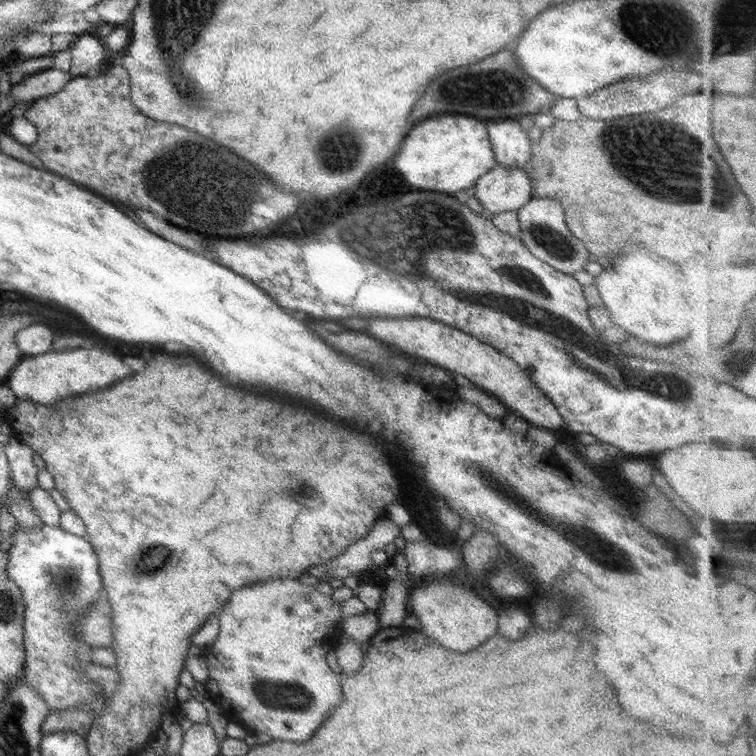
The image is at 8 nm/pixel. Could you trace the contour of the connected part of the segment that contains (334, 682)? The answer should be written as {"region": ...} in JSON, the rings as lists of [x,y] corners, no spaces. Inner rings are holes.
{"region":[[[272,578],[272,582],[264,582],[264,584],[256,584],[256,586],[248,586],[242,588],[238,592],[234,592],[234,598],[230,598],[226,608],[216,612],[216,618],[220,621],[220,632],[218,638],[212,642],[210,654],[214,660],[208,660],[208,668],[210,674],[205,682],[205,687],[209,694],[209,698],[222,709],[222,714],[227,718],[233,719],[240,725],[248,726],[252,730],[264,732],[270,735],[273,739],[279,738],[280,740],[290,740],[290,742],[303,742],[309,741],[314,733],[327,721],[329,714],[335,711],[339,706],[342,696],[341,678],[340,675],[334,673],[330,669],[330,665],[326,663],[326,658],[329,652],[332,652],[339,644],[341,636],[341,623],[346,610],[341,602],[334,600],[330,596],[324,596],[321,592],[316,590],[315,586],[300,583],[300,578]]]}

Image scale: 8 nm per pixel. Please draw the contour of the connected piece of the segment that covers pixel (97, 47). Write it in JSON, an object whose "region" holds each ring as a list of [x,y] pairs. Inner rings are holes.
{"region":[[[88,34],[75,37],[70,52],[72,68],[69,73],[72,78],[84,77],[90,68],[98,67],[108,57],[103,40]]]}

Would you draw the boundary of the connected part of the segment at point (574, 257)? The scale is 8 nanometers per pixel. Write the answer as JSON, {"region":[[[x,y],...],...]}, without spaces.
{"region":[[[550,197],[532,198],[517,210],[517,219],[521,230],[519,237],[536,258],[567,275],[584,270],[589,261],[588,249],[567,227],[565,210],[560,202]]]}

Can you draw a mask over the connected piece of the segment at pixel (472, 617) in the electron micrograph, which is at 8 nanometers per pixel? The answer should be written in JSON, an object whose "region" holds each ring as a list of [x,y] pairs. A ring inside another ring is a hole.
{"region":[[[456,576],[437,577],[432,583],[422,587],[412,587],[408,594],[408,613],[414,615],[422,624],[422,633],[435,638],[443,647],[468,653],[498,633],[498,614],[480,599],[472,589],[463,587]]]}

